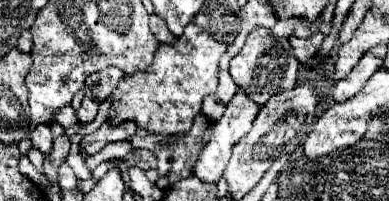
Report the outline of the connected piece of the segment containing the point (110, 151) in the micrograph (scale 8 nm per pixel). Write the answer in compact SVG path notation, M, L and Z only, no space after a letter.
M122 140L122 142L114 142L114 144L108 144L108 146L104 146L98 154L94 154L94 156L84 156L84 160L86 160L86 164L94 170L98 164L102 164L102 162L106 162L106 160L112 160L112 158L126 158L126 154L132 150L132 146L130 146L130 142L128 140Z

